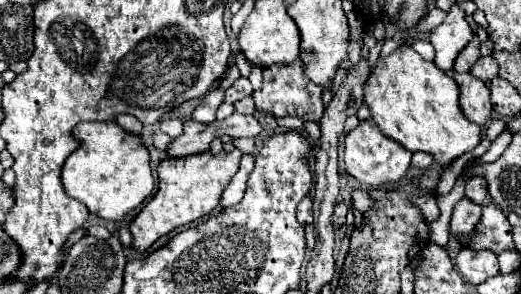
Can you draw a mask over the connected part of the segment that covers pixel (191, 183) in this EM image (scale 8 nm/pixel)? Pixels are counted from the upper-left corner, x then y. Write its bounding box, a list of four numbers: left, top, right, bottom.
[130,152,242,252]

